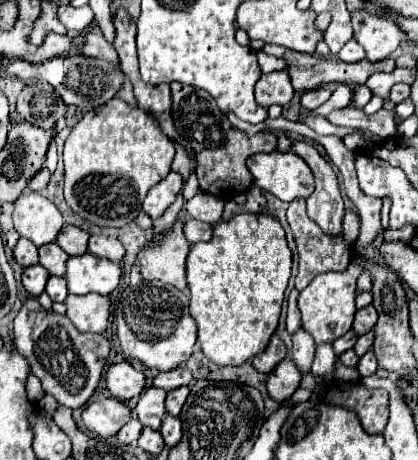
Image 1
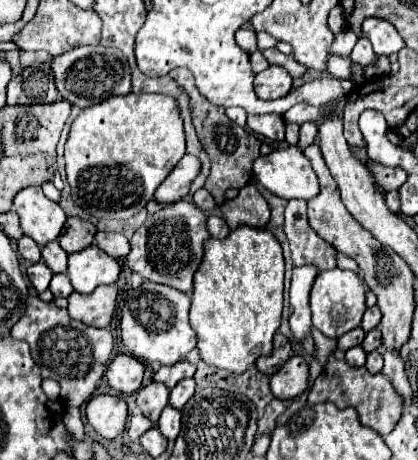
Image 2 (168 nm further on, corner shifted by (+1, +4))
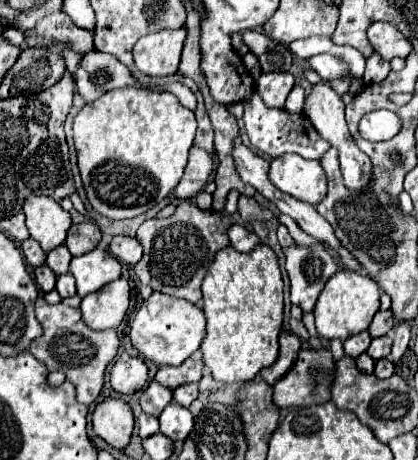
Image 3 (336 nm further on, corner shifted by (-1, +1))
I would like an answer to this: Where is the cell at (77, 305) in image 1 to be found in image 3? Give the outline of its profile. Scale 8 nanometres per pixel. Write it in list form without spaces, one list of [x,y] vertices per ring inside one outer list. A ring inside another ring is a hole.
[[[117,278],[115,282],[105,284],[99,292],[87,294],[81,302],[83,320],[93,330],[117,328],[129,308],[131,290],[125,278]]]

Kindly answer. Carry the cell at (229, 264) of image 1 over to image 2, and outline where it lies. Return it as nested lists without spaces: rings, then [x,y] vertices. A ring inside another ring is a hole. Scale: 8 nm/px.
[[[239,225],[225,239],[207,239],[203,245],[203,261],[193,279],[193,303],[191,303],[191,327],[197,333],[197,349],[207,365],[227,369],[231,373],[243,373],[257,357],[269,355],[273,349],[273,335],[281,325],[283,309],[283,275],[285,261],[283,249],[277,237],[267,229]]]

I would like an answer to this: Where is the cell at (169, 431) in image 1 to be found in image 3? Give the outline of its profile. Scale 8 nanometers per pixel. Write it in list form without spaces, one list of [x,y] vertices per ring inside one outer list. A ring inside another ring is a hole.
[[[171,402],[159,416],[159,422],[161,422],[161,434],[165,434],[171,440],[185,440],[193,430],[195,416],[185,406]]]

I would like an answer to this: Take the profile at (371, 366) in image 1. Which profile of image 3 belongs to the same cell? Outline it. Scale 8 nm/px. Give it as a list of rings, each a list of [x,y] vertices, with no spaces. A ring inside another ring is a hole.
[[[381,358],[375,364],[375,376],[377,378],[389,378],[393,374],[393,370],[395,370],[395,364],[389,358]]]

